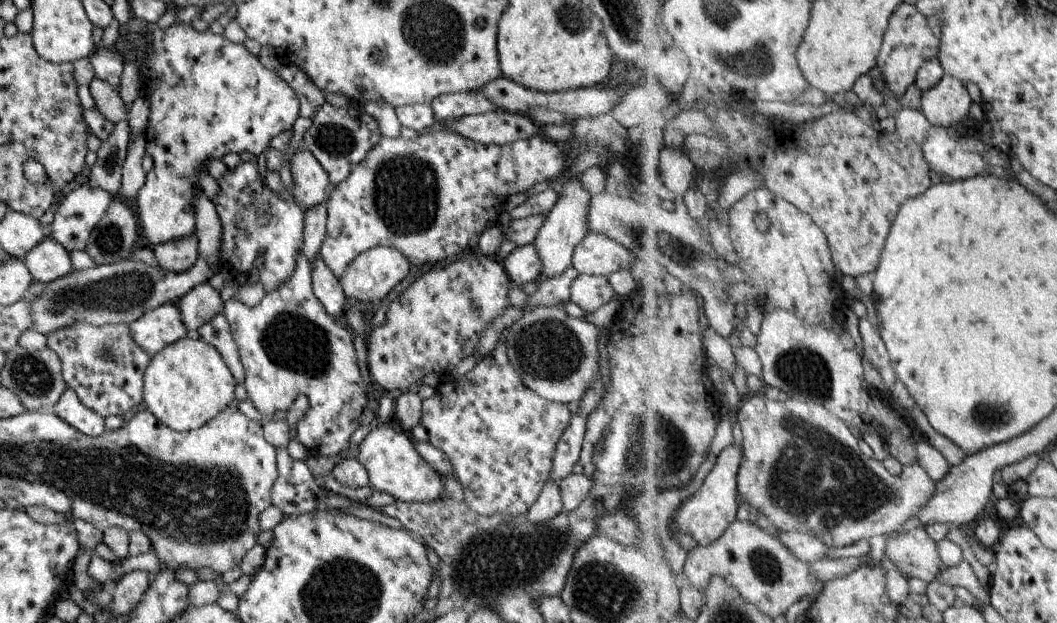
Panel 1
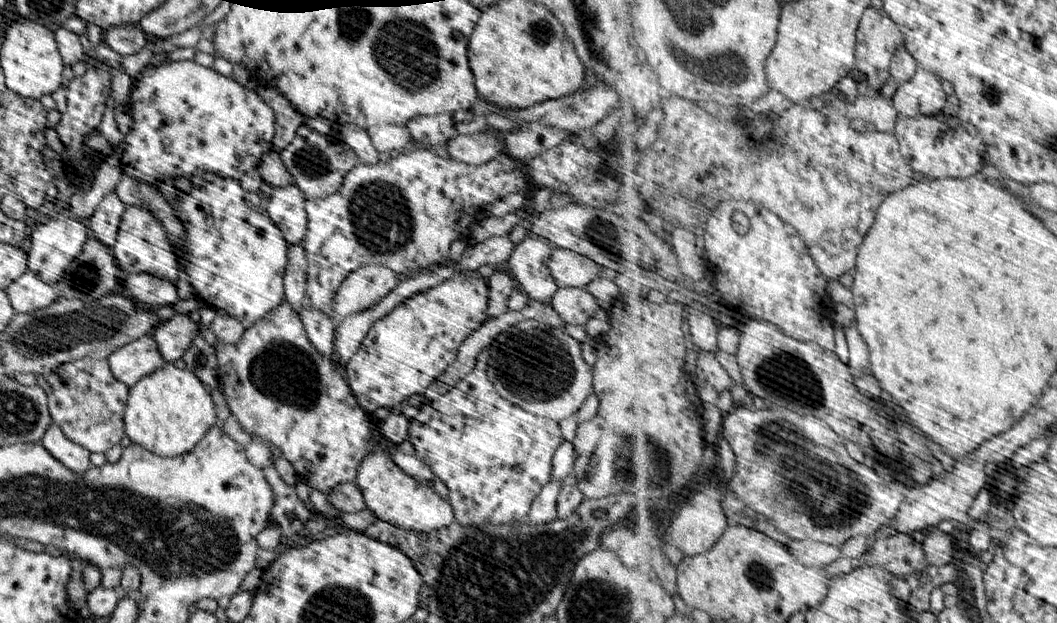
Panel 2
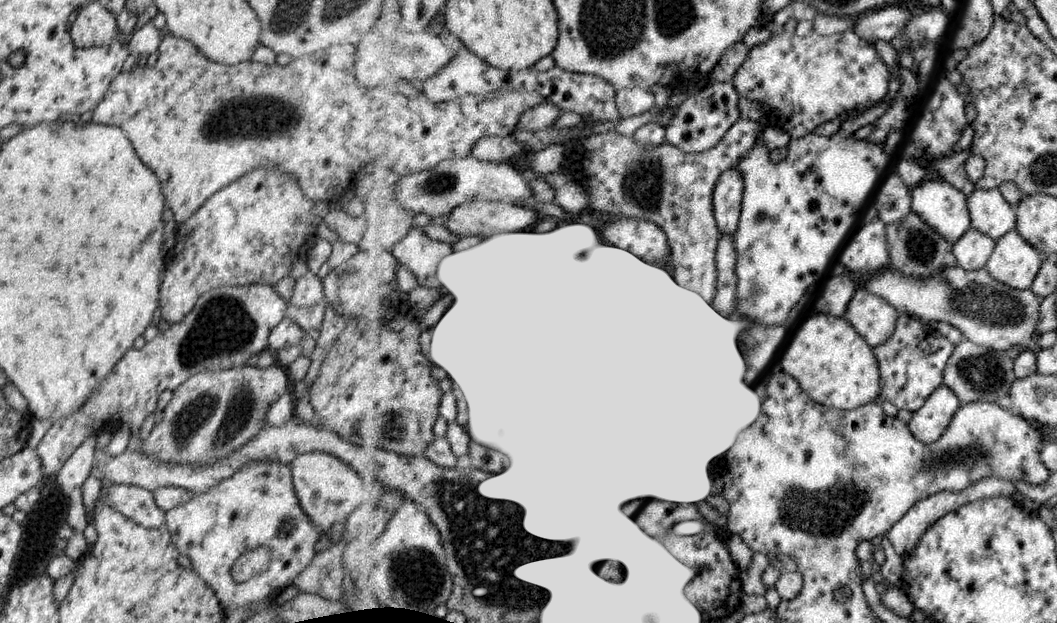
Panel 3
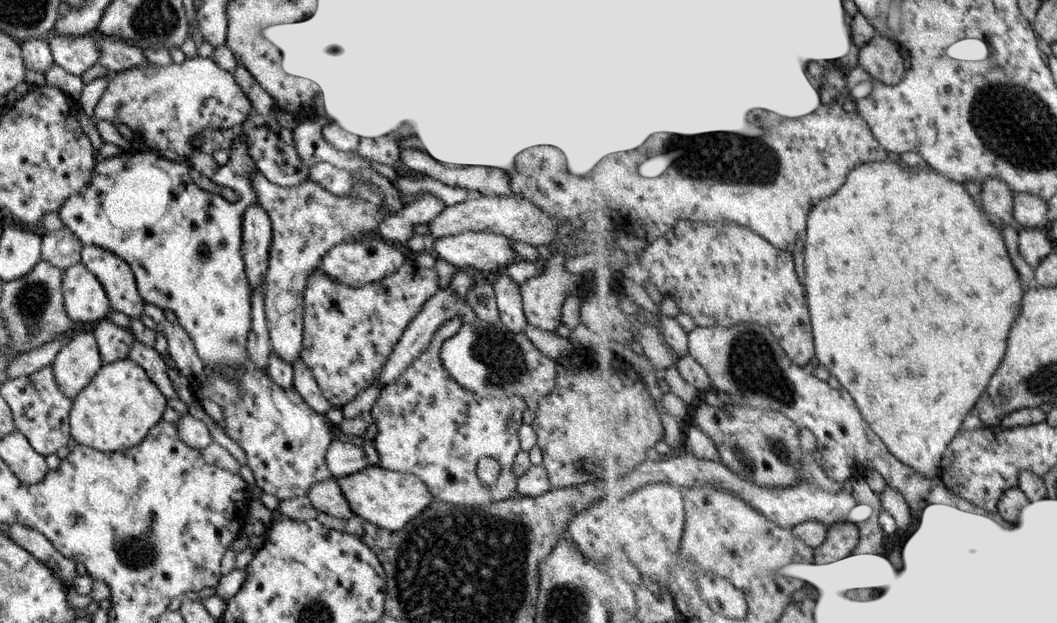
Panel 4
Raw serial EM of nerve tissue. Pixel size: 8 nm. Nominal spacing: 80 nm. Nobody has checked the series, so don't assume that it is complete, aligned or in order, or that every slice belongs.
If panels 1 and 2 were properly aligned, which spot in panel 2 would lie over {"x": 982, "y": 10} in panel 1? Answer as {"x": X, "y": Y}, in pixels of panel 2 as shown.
{"x": 955, "y": 9}

